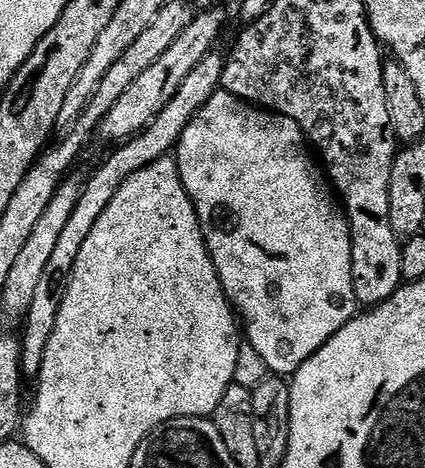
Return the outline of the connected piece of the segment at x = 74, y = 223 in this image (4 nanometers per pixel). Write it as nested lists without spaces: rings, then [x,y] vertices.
[[[219,54],[207,56],[194,68],[190,70],[186,82],[178,89],[178,94],[170,98],[170,106],[162,110],[162,114],[150,127],[144,129],[131,140],[121,143],[100,164],[100,169],[93,174],[83,185],[84,189],[78,198],[78,206],[74,206],[74,214],[70,214],[70,222],[62,229],[62,235],[58,237],[56,249],[50,253],[50,262],[38,281],[38,287],[34,290],[34,302],[30,302],[30,310],[23,317],[24,332],[20,341],[20,370],[25,377],[39,377],[42,370],[42,360],[46,354],[46,346],[50,346],[50,334],[54,334],[54,326],[58,326],[58,310],[62,310],[62,298],[70,290],[70,278],[74,274],[74,262],[78,262],[78,253],[90,238],[90,230],[98,223],[98,218],[106,211],[106,206],[114,199],[114,194],[138,170],[142,170],[148,164],[153,164],[165,159],[180,143],[186,126],[210,102],[210,98],[221,87],[220,79],[224,73],[225,57]]]

